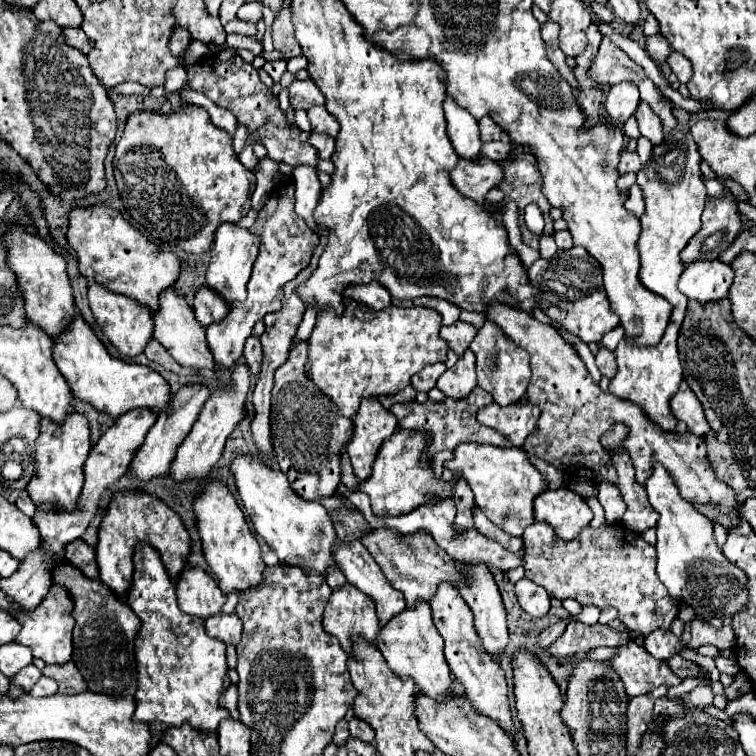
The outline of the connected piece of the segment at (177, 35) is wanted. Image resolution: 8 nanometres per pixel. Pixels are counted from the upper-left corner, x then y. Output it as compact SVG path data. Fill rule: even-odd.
M176 26L176 28L174 28L174 38L170 38L170 52L172 52L174 56L180 56L180 54L186 50L186 46L188 46L190 40L192 40L190 34L186 34L184 28Z

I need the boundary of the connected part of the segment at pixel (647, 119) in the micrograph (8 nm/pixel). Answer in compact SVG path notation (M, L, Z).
M640 102L638 110L636 110L636 120L638 120L638 126L640 126L640 134L644 138L648 138L654 146L662 144L664 136L662 136L662 122L660 118L648 108L646 102Z

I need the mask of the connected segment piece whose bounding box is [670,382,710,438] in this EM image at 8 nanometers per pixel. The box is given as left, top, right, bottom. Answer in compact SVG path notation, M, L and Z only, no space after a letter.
M682 382L679 391L672 396L670 404L672 404L672 414L682 420L690 432L694 432L696 436L704 438L710 432L710 426L706 422L702 404L698 402L698 398L692 394L692 390L687 382Z

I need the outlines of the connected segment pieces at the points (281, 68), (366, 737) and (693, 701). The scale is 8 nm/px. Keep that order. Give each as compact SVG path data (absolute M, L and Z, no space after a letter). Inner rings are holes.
M283 60L268 62L263 69L270 75L274 82L280 82L282 75L287 71L286 64L287 62Z
M352 718L348 722L348 730L350 730L350 736L354 738L360 738L364 742L374 742L374 730L368 722L362 722L360 718Z
M698 686L692 692L684 694L680 698L680 702L686 708L708 708L708 706L712 706L712 698L714 698L714 694L712 694L710 686Z

